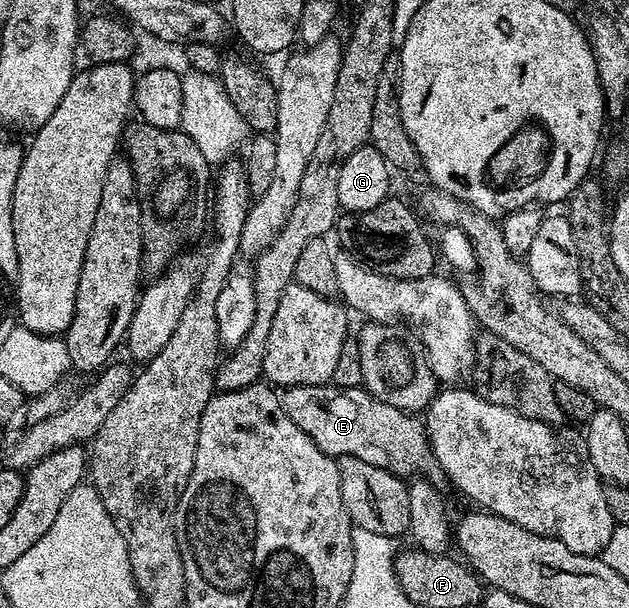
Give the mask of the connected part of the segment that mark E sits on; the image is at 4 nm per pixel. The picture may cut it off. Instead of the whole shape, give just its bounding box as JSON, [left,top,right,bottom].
[280,386,443,484]

